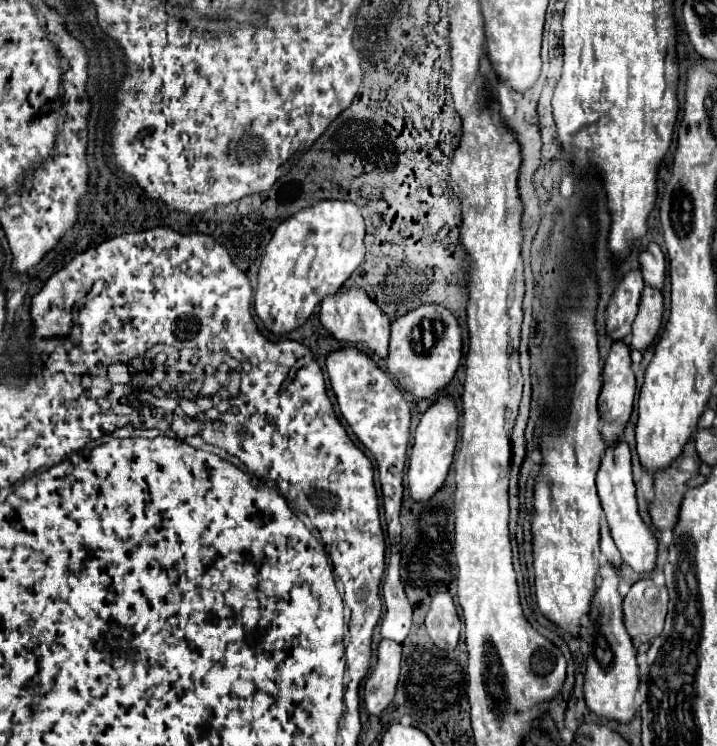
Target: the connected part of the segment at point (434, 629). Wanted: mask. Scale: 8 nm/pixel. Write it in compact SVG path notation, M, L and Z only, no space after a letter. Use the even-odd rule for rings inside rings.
M436 593L426 615L426 629L432 641L446 651L458 645L460 637L460 617L450 593Z

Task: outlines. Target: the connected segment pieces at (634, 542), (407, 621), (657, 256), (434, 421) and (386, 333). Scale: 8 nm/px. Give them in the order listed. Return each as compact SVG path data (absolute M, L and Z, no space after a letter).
M618 439L610 447L606 447L606 453L598 469L596 485L598 485L598 497L602 501L606 521L610 523L610 529L612 529L612 539L618 551L622 553L622 559L638 573L652 571L656 561L656 539L638 515L636 489L632 481L632 465L630 465L630 447L624 439Z
M400 555L390 557L390 565L386 571L382 597L386 601L386 617L380 625L380 635L384 639L392 639L402 643L408 637L412 625L412 607L404 593L404 585L400 581Z
M650 243L640 253L640 265L642 265L642 275L644 275L646 285L654 289L662 289L664 279L666 279L666 259L656 243Z
M438 395L422 415L414 431L414 447L408 457L408 485L414 501L430 499L446 481L458 441L458 409L452 395Z
M352 287L346 291L338 291L334 295L326 295L320 305L320 321L322 325L340 341L362 345L366 351L378 353L380 357L388 355L388 341L390 341L390 317L370 299L370 295L360 289Z

